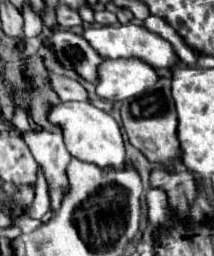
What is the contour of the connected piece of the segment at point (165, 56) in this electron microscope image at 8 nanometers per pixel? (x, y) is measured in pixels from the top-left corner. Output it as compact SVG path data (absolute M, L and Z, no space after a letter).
M118 23L118 25L90 25L88 29L82 31L82 37L98 51L102 59L118 59L118 57L136 57L152 67L166 67L170 69L178 59L174 55L174 49L168 41L164 41L160 35L150 33L142 25L132 25L132 23Z

